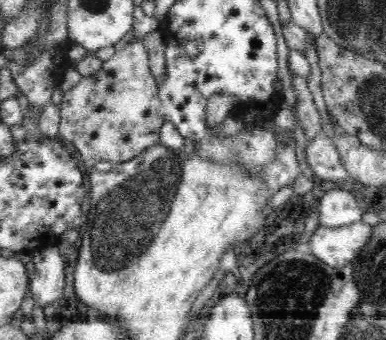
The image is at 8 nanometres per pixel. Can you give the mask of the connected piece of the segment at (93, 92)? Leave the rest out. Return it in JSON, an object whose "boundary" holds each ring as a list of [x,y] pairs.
{"boundary":[[[143,39],[119,46],[115,55],[103,61],[97,72],[88,77],[83,76],[75,86],[64,93],[59,104],[59,141],[77,151],[89,169],[99,161],[110,161],[114,165],[133,159],[148,147],[160,144],[160,131],[165,118],[163,113],[159,112],[161,100],[157,97],[157,89]]]}

